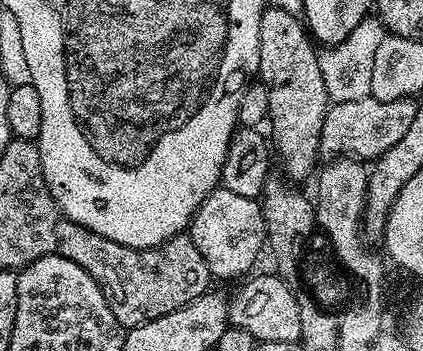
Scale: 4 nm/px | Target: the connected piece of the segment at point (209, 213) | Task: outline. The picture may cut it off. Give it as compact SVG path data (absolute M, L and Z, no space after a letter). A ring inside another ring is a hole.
M215 188L200 204L188 227L192 244L204 256L211 279L238 278L249 275L255 269L262 248L267 245L265 218L262 204L257 198L236 196L224 188ZM250 270L250 271L249 271ZM242 274L242 275L241 275Z

